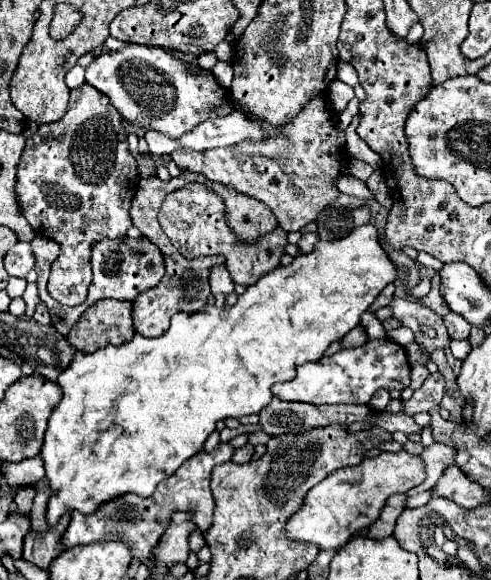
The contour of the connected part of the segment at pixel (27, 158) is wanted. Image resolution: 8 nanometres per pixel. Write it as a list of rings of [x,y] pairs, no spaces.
[[[81,84],[71,90],[71,100],[67,114],[51,124],[41,124],[37,134],[27,138],[25,150],[17,166],[17,198],[25,218],[39,236],[47,236],[61,246],[61,254],[51,266],[51,276],[47,290],[49,294],[65,304],[79,306],[87,298],[87,288],[91,284],[91,250],[93,242],[103,238],[125,238],[127,230],[133,226],[129,210],[139,186],[139,170],[133,154],[129,152],[127,132],[123,128],[119,112],[111,106],[109,98],[89,84]]]

